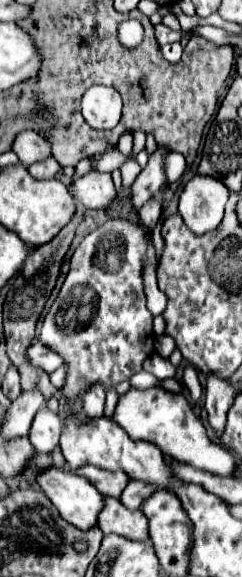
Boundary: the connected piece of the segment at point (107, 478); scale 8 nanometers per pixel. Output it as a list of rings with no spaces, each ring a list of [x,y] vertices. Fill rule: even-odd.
[[[89,466],[77,468],[75,474],[85,476],[91,484],[95,484],[95,488],[97,488],[101,494],[113,496],[113,498],[117,498],[117,496],[123,492],[125,484],[129,482],[129,478],[125,476],[125,472],[105,472],[105,470],[101,470],[101,468],[89,468]]]

